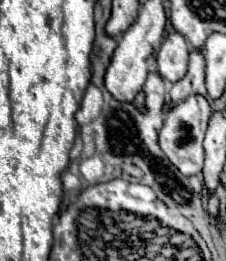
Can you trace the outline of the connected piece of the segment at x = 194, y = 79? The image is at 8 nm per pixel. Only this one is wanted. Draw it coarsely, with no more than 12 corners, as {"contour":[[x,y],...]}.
{"contour":[[189,53],[189,69],[171,89],[173,103],[193,91],[205,95],[205,55]]}

